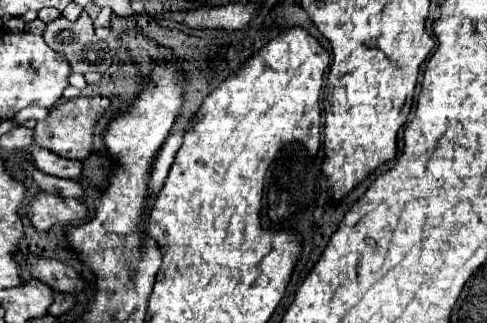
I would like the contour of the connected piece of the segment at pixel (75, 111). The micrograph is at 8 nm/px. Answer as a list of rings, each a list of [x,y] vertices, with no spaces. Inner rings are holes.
[[[78,96],[78,98],[66,100],[58,108],[52,108],[50,114],[36,124],[34,142],[42,148],[52,150],[54,154],[58,154],[62,158],[84,160],[92,150],[94,122],[104,114],[108,104],[110,104],[110,100],[104,96]]]

